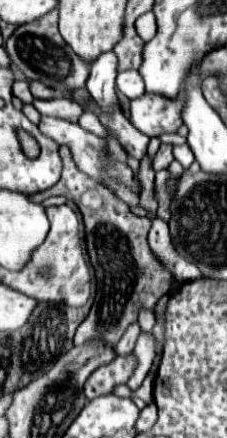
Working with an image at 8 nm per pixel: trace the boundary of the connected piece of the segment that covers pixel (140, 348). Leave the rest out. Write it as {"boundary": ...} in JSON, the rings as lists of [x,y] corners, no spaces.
{"boundary":[[[145,334],[137,338],[137,344],[133,348],[133,356],[135,356],[137,364],[135,364],[135,370],[133,370],[131,378],[127,380],[127,386],[131,388],[131,392],[135,392],[141,386],[141,382],[145,380],[145,376],[151,370],[151,364],[153,364],[153,342],[155,340],[151,340],[151,336],[145,336]]]}

